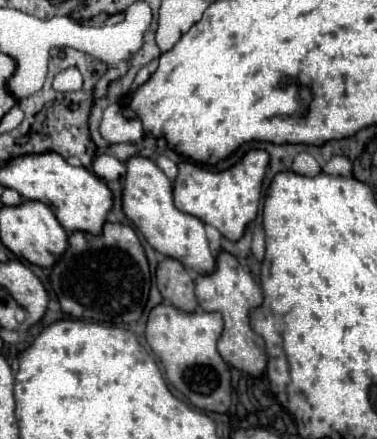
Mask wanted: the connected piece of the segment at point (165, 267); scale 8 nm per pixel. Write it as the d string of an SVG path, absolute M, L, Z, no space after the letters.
M166 258L158 262L156 284L164 300L174 304L176 308L184 312L194 312L198 308L198 302L194 296L194 278L178 260Z

